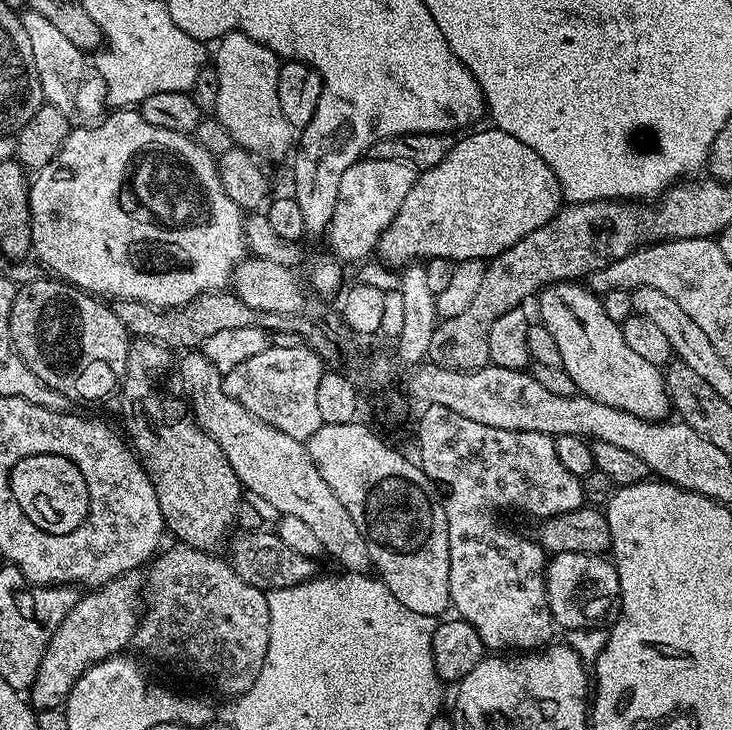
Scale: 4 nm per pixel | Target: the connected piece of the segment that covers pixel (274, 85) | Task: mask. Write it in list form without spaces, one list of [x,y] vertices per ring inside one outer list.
[[[227,32],[215,48],[214,67],[218,74],[215,119],[230,130],[235,147],[244,148],[257,158],[265,156],[268,160],[280,160],[288,151],[289,155],[294,148],[294,129],[290,122],[286,122],[286,114],[282,114],[282,105],[278,102],[281,57],[262,42],[241,32]]]

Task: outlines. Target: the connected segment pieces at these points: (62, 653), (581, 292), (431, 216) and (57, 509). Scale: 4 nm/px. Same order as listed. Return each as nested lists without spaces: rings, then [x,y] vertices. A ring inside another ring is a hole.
[[[137,570],[122,574],[99,588],[85,591],[85,596],[83,593],[77,599],[66,618],[62,618],[62,626],[54,630],[54,638],[50,638],[46,654],[42,654],[42,666],[38,666],[36,680],[30,689],[33,709],[60,708],[70,690],[74,690],[74,682],[78,682],[78,678],[82,678],[90,666],[111,656],[121,655],[131,645],[132,636],[140,625],[145,588],[145,573]]]
[[[561,282],[549,284],[539,293],[540,316],[539,323],[550,332],[561,355],[560,367],[568,378],[572,379],[577,393],[589,396],[606,406],[614,406],[614,410],[624,410],[642,420],[663,420],[669,415],[668,391],[664,385],[664,372],[657,365],[646,362],[626,346],[623,327],[606,318],[601,297],[589,290],[580,282]]]
[[[495,126],[487,127],[481,132],[472,130],[461,135],[461,140],[453,143],[448,156],[442,158],[438,166],[430,166],[430,170],[417,175],[410,194],[406,194],[398,214],[394,214],[394,222],[386,226],[376,244],[382,263],[400,270],[413,262],[427,262],[434,258],[446,258],[453,262],[487,262],[514,246],[514,242],[526,238],[526,234],[538,230],[538,226],[546,226],[546,222],[550,222],[550,218],[560,211],[562,193],[554,170],[550,170],[550,166],[546,166],[546,162],[542,162],[542,158],[538,158],[526,142],[518,142],[518,138]]]
[[[28,455],[14,465],[9,476],[11,493],[30,522],[50,534],[77,529],[89,513],[89,486],[82,470],[64,455]]]

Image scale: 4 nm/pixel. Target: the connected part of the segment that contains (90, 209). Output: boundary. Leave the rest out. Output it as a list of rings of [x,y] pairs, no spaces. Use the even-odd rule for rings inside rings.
[[[116,110],[105,115],[101,124],[89,128],[72,128],[66,142],[62,142],[62,150],[58,150],[56,157],[31,177],[28,193],[32,219],[32,252],[35,259],[47,271],[49,268],[53,277],[63,280],[65,284],[73,284],[97,298],[107,298],[112,302],[137,300],[161,310],[180,308],[206,292],[227,289],[236,269],[246,259],[246,216],[224,188],[224,179],[220,177],[217,161],[191,135],[162,130],[162,126],[150,126],[150,122],[146,122],[146,118],[142,118],[136,110]]]

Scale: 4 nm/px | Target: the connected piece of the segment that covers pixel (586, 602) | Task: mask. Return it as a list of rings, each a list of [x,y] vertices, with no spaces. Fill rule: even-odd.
[[[558,553],[546,564],[544,585],[548,591],[548,605],[553,621],[564,630],[595,628],[608,611],[620,602],[620,583],[616,565],[603,555],[587,556],[582,553]]]

